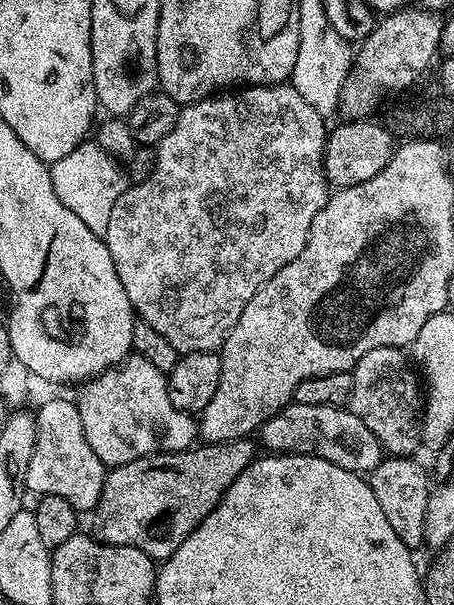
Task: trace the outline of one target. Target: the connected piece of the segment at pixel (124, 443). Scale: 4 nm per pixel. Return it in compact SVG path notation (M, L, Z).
M131 354L118 367L93 376L79 387L76 403L80 422L84 422L84 438L102 464L127 464L155 452L184 452L199 439L197 419L172 406L166 378L167 373L156 370L148 358Z

